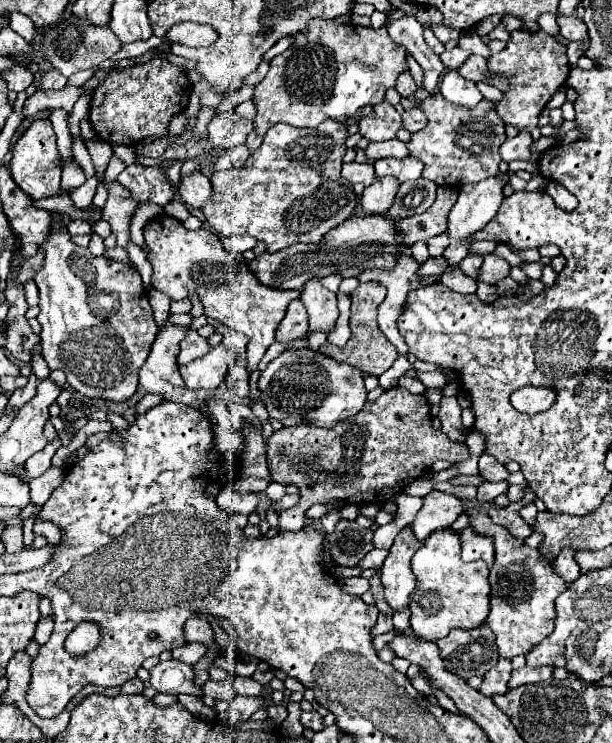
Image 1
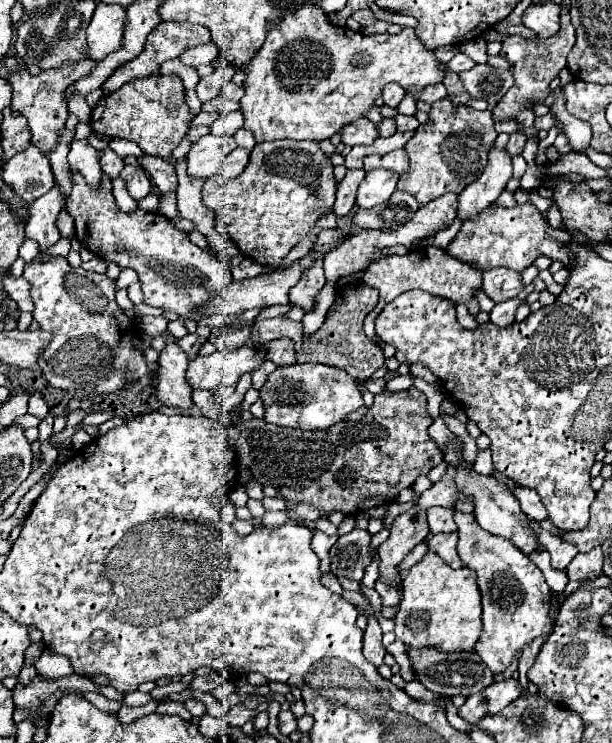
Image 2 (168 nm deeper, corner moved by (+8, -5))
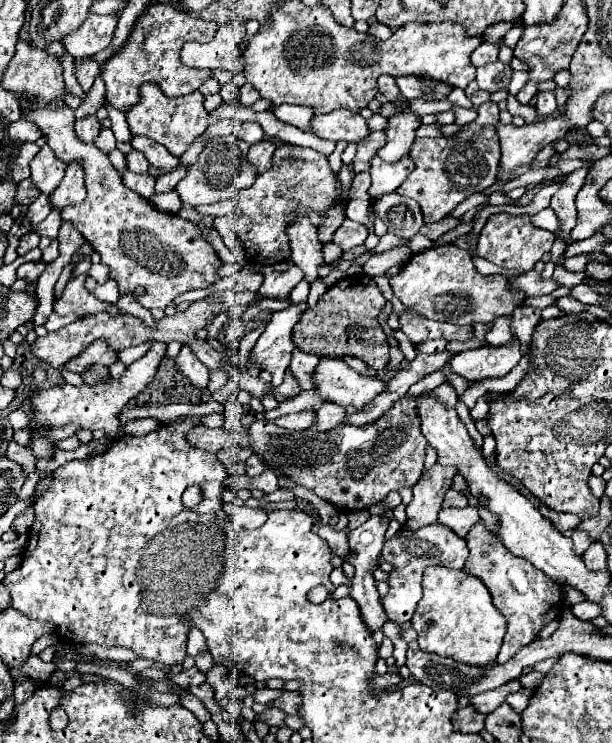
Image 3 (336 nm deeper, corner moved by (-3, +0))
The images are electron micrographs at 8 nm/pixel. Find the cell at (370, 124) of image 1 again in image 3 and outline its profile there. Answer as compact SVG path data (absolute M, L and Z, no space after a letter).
M336 109L332 113L314 115L310 119L310 131L320 139L346 143L358 143L370 133L366 119L348 109Z

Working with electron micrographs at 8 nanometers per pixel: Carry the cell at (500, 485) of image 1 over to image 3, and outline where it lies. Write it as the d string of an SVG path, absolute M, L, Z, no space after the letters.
M450 489L450 491L446 493L444 503L442 503L444 509L448 509L448 507L466 507L466 505L468 505L466 495L464 495L464 493L458 493L458 491L454 491L454 489Z

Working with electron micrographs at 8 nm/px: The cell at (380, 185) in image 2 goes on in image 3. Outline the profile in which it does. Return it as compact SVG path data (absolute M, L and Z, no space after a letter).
M374 157L370 161L370 175L372 175L372 185L370 185L370 195L372 197L382 197L386 193L394 193L400 183L410 175L414 163L410 157L404 157L396 163L386 163L380 157Z

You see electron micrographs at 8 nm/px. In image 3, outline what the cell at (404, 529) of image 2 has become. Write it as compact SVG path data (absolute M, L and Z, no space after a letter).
M434 463L430 469L424 471L420 483L412 487L414 499L406 509L410 529L418 529L422 525L438 521L444 495L452 485L454 475L456 475L456 467L440 467L438 463Z

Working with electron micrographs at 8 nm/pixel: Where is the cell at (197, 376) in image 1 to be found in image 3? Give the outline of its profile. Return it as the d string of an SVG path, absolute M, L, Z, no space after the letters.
M308 303L290 305L288 309L274 313L266 331L260 335L252 349L258 367L262 371L272 373L274 387L278 387L284 381L284 373L292 359L292 351L296 349L292 341L292 329L300 321L300 315L304 311L308 311Z

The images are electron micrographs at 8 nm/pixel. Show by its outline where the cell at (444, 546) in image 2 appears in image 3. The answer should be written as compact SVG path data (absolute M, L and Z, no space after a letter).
M432 523L428 527L420 527L416 531L408 531L408 525L402 525L402 529L384 543L384 549L380 551L378 563L386 561L394 569L388 577L390 591L380 597L380 603L386 611L386 617L390 621L396 621L402 625L404 621L410 621L414 615L414 609L420 601L420 579L428 565L442 565L448 569L462 569L464 561L468 557L468 549L464 539L460 539L454 531L448 531L448 527L440 523Z

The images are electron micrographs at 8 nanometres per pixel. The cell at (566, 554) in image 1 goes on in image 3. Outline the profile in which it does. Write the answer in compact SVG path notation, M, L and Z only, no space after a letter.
M574 529L572 531L572 541L574 541L574 551L576 551L576 555L582 555L584 551L586 551L586 547L594 541L590 535L586 535L584 531L578 531L578 529Z

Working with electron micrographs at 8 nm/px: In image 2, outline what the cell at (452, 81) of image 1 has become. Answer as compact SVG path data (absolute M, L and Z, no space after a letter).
M441 82L433 84L433 86L427 86L427 88L423 88L423 92L419 92L419 98L425 100L425 102L429 102L429 104L433 104L437 100L443 100L447 96L449 96L449 92L447 92L447 88Z

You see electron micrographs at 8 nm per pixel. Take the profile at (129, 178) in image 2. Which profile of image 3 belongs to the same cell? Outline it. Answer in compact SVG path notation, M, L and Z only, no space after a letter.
M130 151L128 155L126 155L126 165L128 165L128 169L130 171L134 171L134 173L146 173L148 171L148 161L144 159L144 155L140 155L140 151Z

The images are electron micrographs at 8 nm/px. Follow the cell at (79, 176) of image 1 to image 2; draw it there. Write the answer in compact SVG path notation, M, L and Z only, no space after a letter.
M95 60L71 62L71 64L63 64L61 68L55 68L55 70L41 70L37 76L31 76L27 70L19 70L7 78L13 86L11 108L27 118L31 134L33 134L31 144L35 144L43 152L43 156L49 156L51 150L57 146L59 132L65 128L67 116L69 116L67 104L63 100L65 88L69 84L77 82L81 76L89 74L89 68L93 68L93 64L97 64L97 62Z

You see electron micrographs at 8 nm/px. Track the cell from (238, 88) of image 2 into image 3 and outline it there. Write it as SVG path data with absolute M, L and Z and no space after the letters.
M228 83L228 85L222 85L220 97L222 97L224 103L234 103L234 101L238 99L238 91L240 91L240 89L238 89L234 83Z

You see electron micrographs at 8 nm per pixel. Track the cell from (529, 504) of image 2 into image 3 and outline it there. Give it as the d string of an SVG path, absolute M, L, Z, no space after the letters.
M540 505L538 507L540 513L546 517L546 519L552 519L552 525L558 529L558 531L568 531L568 529L576 529L580 525L580 517L572 515L572 513L556 513L556 511L550 511L546 505Z

